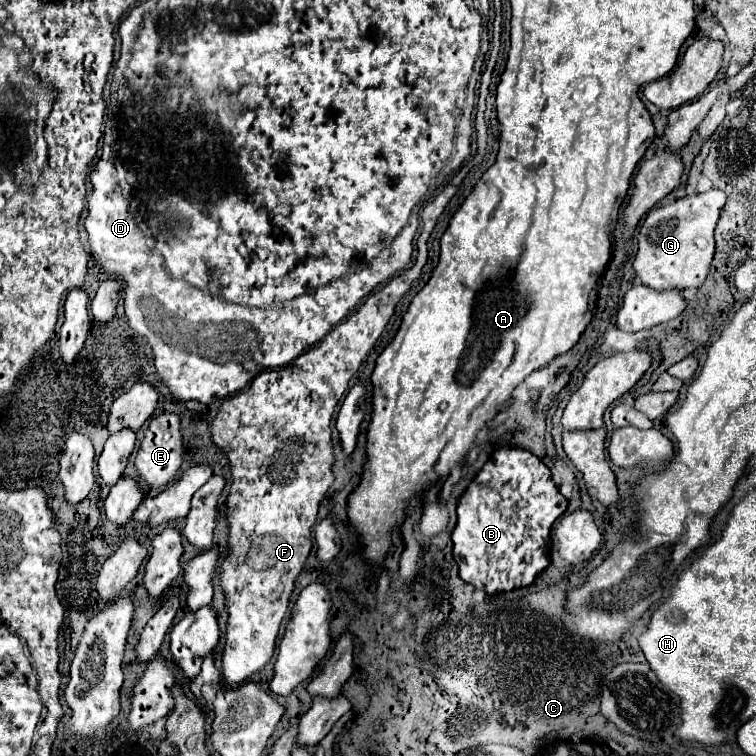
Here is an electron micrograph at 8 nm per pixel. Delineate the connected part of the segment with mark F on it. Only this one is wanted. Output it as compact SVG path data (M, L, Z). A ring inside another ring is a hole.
M473 162L463 163L443 192L421 212L419 256L415 264L379 292L371 294L343 324L333 328L319 346L301 354L285 368L265 370L247 390L231 396L211 422L213 442L231 462L233 484L227 498L231 554L221 564L221 586L227 594L229 622L221 672L225 684L241 684L261 670L275 652L279 626L287 614L297 576L303 572L313 548L313 526L319 502L333 484L335 450L331 442L331 418L335 406L349 390L351 376L385 330L399 298L419 278L427 262L427 240L437 218L457 194Z

